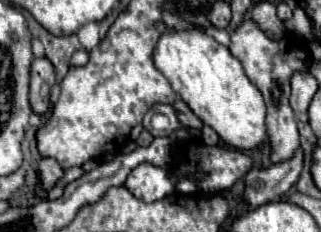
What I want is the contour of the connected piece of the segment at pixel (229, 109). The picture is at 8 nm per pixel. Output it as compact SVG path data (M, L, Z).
M200 28L166 32L156 44L156 68L168 78L190 110L236 150L260 150L268 142L266 104L260 90L246 76L240 60Z

